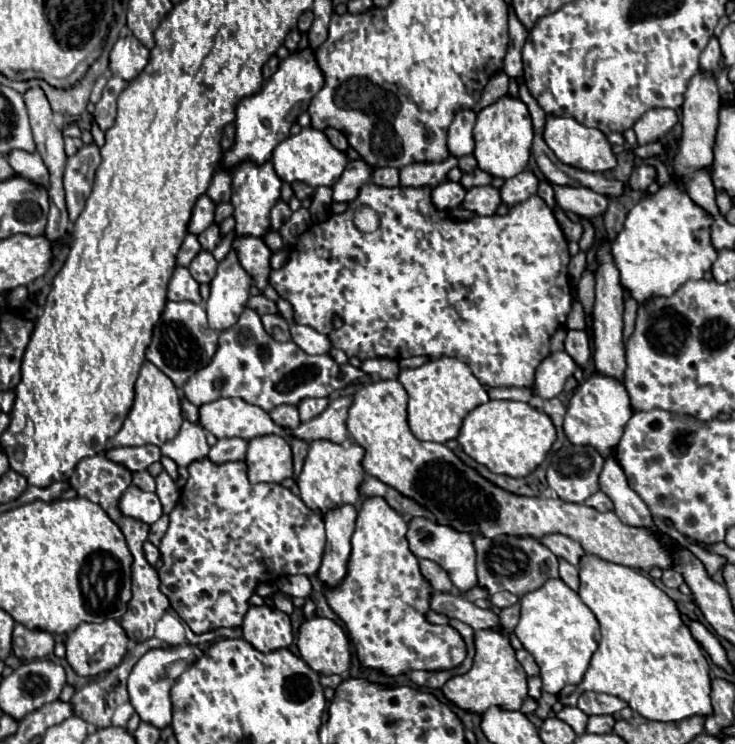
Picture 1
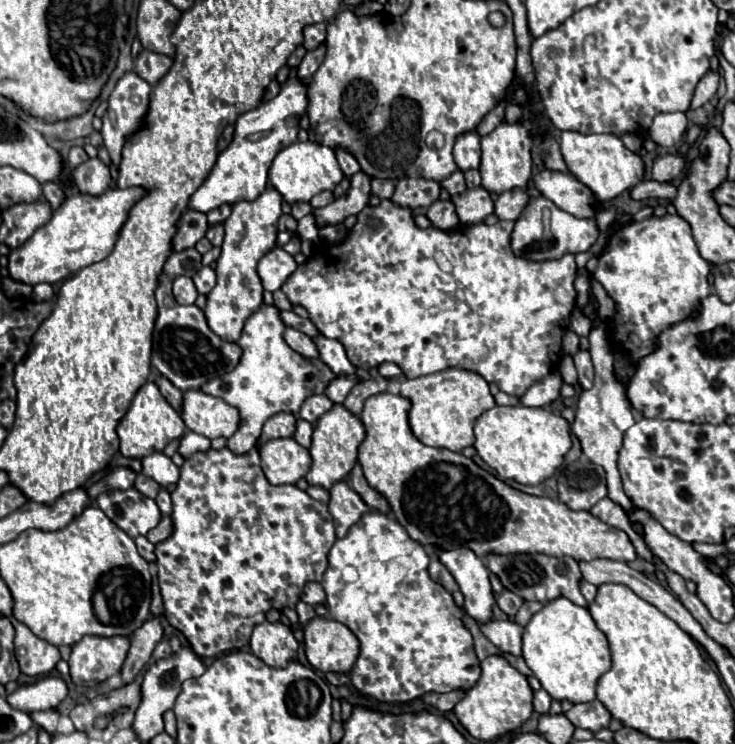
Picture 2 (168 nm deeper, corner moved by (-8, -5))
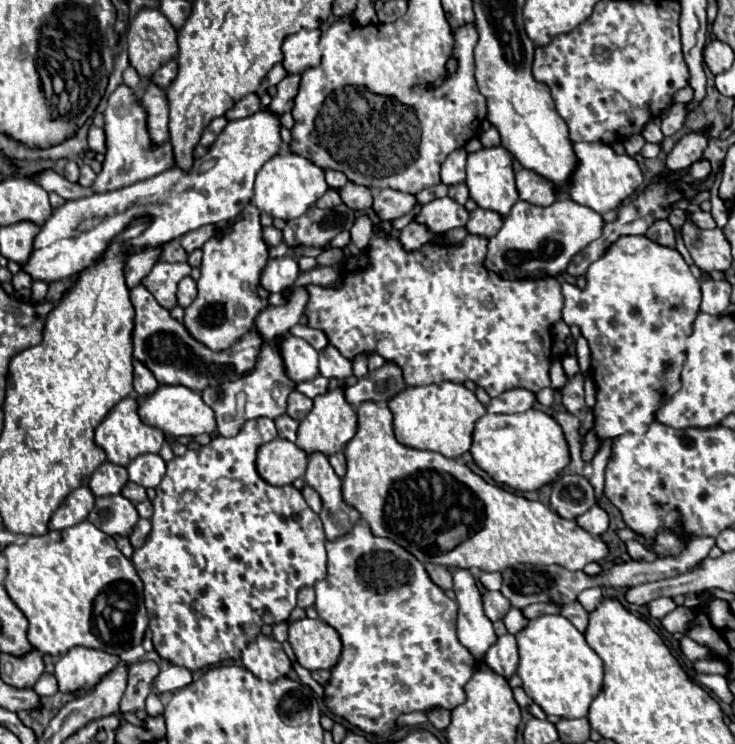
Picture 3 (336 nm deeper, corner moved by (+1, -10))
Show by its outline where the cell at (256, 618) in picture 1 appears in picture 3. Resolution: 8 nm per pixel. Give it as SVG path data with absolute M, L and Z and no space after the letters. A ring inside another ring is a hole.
M258 634L254 642L242 650L242 664L260 680L278 680L292 668L290 658L282 650L282 644L270 636Z

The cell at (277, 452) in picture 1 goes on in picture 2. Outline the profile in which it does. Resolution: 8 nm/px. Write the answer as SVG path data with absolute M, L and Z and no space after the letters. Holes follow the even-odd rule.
M293 437L271 439L261 445L261 467L271 485L297 483L311 467L309 449L301 447Z

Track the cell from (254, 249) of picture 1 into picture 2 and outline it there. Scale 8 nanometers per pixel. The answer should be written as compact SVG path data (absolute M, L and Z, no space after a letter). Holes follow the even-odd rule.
M281 247L271 249L267 255L261 257L261 261L257 265L257 273L263 281L263 287L271 293L281 289L281 285L287 281L287 277L295 269L297 269L297 261L293 259L293 255L289 255Z

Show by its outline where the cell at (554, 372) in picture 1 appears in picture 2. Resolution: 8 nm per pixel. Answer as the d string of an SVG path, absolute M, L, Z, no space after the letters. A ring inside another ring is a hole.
M555 371L551 373L551 377L545 377L543 381L531 385L531 389L527 389L523 399L519 401L523 407L547 407L555 399L559 399L559 389L561 389L561 377Z

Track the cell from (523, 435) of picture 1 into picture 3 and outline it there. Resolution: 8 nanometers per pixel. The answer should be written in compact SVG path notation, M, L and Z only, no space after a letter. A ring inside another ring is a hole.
M536 408L522 414L484 414L474 426L470 454L494 482L520 492L538 490L556 480L570 462L560 424Z

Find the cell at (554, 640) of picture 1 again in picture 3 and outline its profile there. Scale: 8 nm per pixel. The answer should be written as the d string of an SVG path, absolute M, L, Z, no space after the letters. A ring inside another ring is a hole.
M548 614L528 622L524 630L516 634L518 652L522 650L522 662L518 662L518 676L526 694L546 712L560 718L584 718L594 696L602 688L604 664L602 658L588 646L582 632L560 616Z

